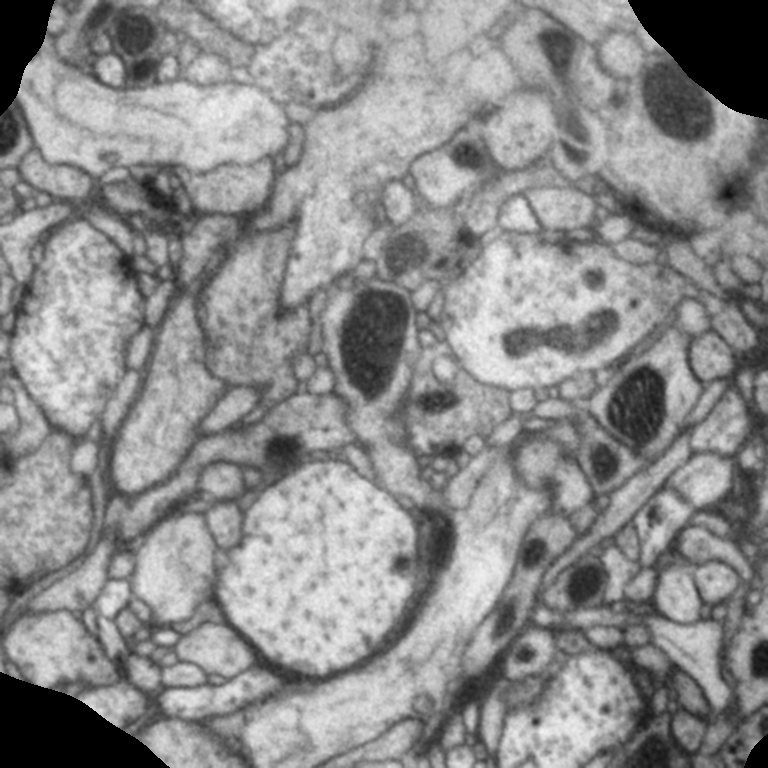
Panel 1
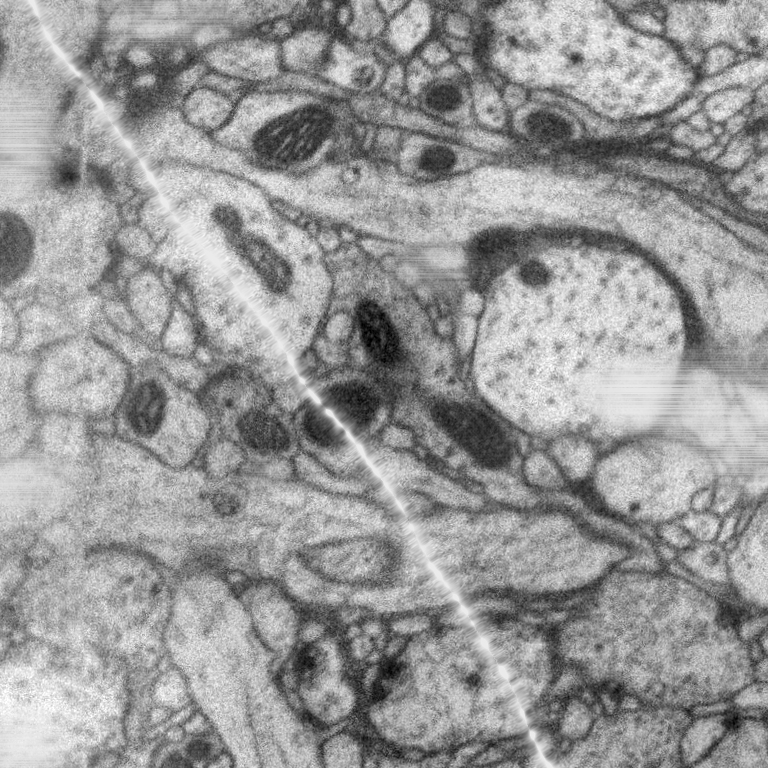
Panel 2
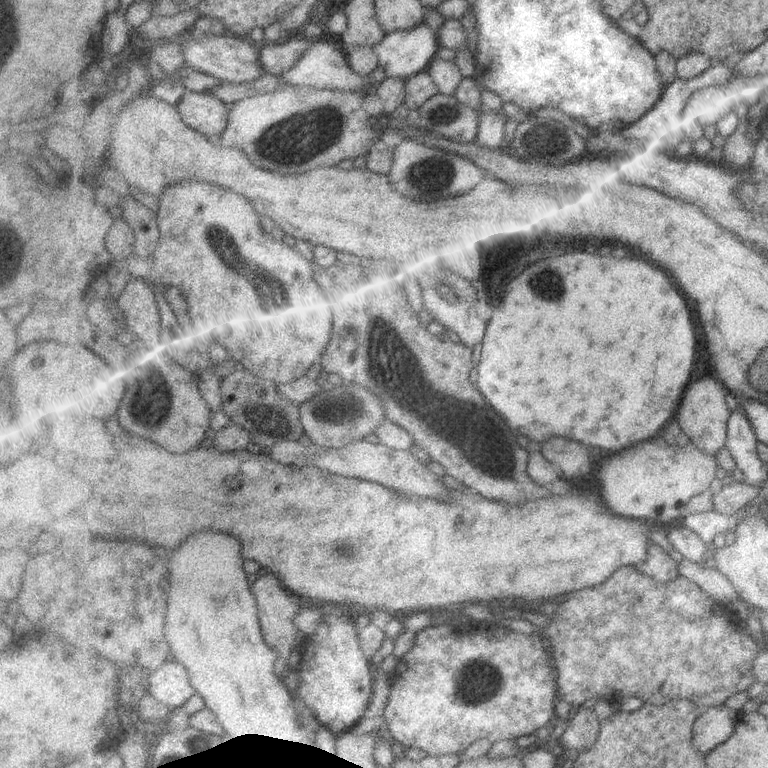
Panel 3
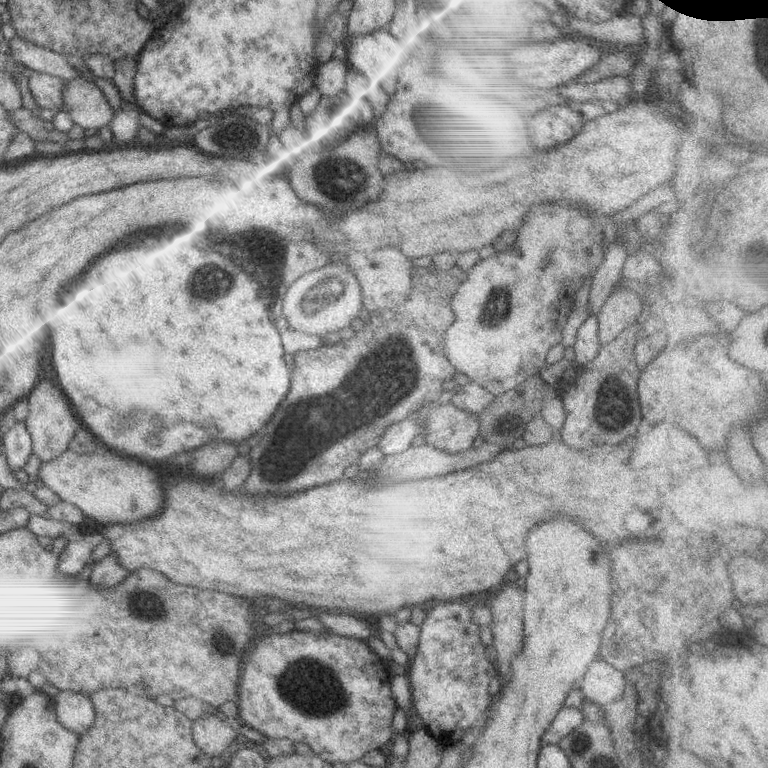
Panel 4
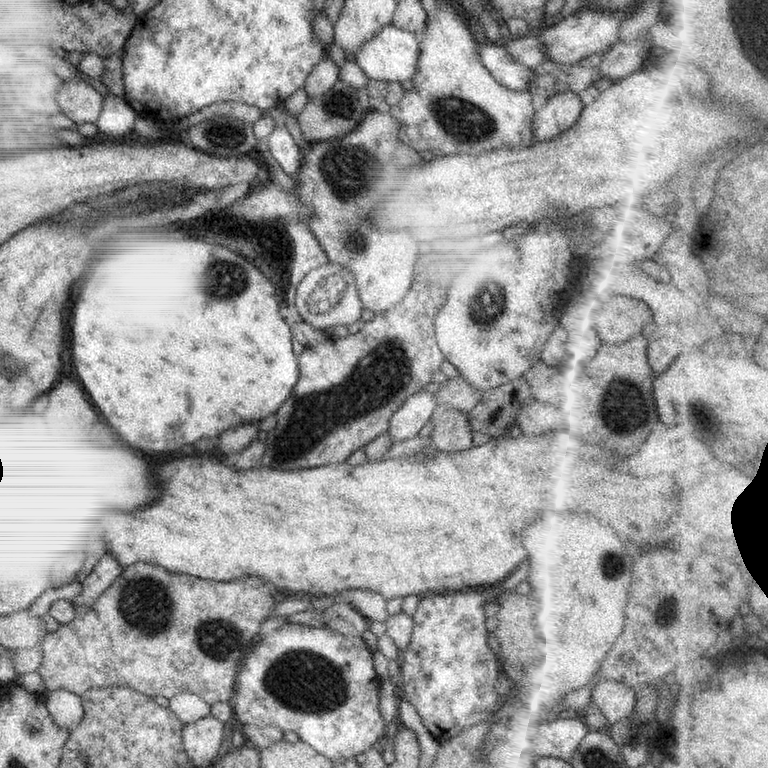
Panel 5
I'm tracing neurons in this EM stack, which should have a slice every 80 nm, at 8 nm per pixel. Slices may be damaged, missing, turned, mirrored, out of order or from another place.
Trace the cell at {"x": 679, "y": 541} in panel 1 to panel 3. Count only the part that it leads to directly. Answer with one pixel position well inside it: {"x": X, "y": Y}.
{"x": 365, "y": 30}

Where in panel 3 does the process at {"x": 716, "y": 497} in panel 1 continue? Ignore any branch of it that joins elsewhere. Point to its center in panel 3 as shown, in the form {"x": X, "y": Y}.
{"x": 274, "y": 59}

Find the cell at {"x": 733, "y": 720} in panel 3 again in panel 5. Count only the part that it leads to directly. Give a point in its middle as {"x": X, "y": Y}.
{"x": 64, "y": 709}

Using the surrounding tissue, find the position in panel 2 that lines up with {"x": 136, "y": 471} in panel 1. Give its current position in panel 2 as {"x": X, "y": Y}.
{"x": 575, "y": 559}

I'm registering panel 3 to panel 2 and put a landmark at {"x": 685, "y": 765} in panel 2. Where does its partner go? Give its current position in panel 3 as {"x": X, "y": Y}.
{"x": 696, "y": 764}

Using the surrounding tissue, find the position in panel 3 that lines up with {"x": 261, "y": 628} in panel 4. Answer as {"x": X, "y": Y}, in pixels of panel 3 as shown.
{"x": 521, "y": 625}

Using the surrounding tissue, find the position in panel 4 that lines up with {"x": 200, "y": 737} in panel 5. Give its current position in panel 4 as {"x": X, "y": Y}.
{"x": 212, "y": 738}

